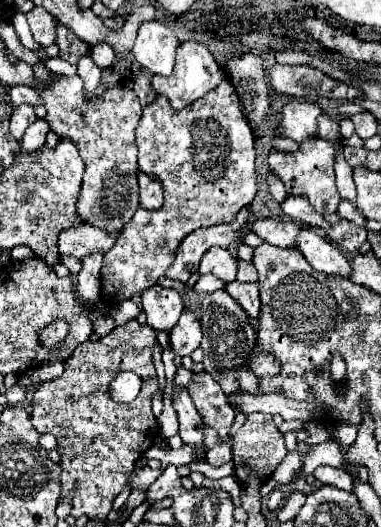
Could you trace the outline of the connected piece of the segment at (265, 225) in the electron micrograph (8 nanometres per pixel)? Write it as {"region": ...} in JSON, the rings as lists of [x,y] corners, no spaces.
{"region":[[[258,218],[252,224],[254,234],[258,234],[264,242],[282,246],[282,248],[292,248],[296,244],[296,236],[300,234],[300,226],[288,220],[276,220],[276,218]]]}

